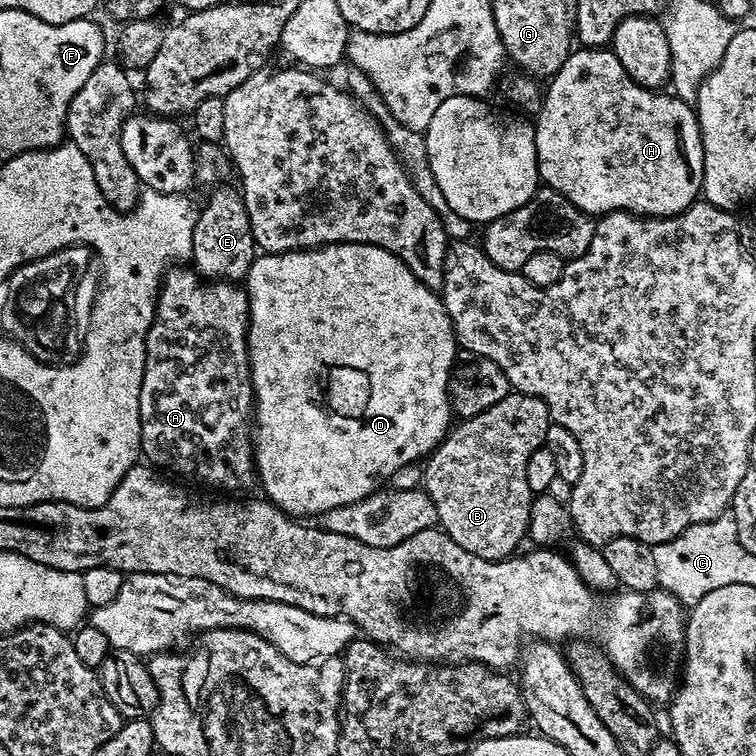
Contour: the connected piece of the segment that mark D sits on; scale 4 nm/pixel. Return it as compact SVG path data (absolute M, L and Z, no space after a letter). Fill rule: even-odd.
M326 244L318 248L301 248L298 252L270 252L257 255L248 268L246 277L246 291L248 294L248 364L252 367L252 390L254 393L254 472L258 477L258 484L264 487L263 495L275 504L285 516L289 518L308 518L304 516L323 517L324 513L334 510L338 506L357 504L377 491L381 486L387 485L398 470L407 464L415 464L431 456L439 444L444 441L450 431L454 420L452 402L450 399L450 381L457 363L458 345L456 334L452 330L452 320L444 308L444 301L433 289L425 286L409 268L403 264L400 257L390 254L373 244Z

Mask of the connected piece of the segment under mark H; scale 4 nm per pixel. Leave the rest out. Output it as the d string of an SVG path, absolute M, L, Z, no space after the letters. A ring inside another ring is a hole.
M577 47L568 53L566 62L547 84L538 104L540 113L534 116L538 170L547 187L558 190L593 218L609 212L663 218L676 216L697 203L704 187L704 147L693 105L634 82L607 47Z

